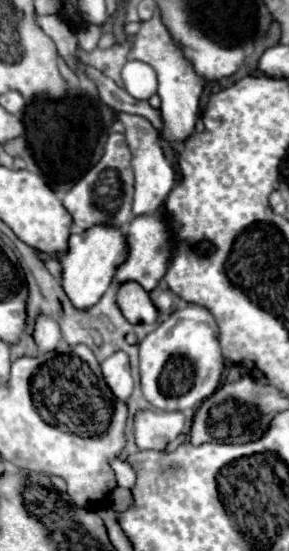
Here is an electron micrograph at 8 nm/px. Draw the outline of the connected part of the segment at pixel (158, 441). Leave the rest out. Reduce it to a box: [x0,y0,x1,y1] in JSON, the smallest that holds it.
[134,410,184,450]

